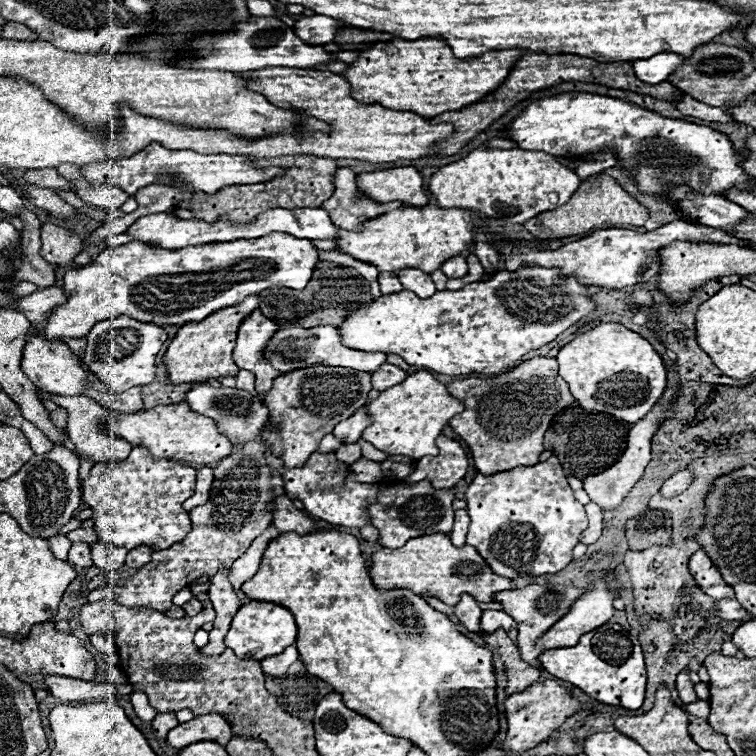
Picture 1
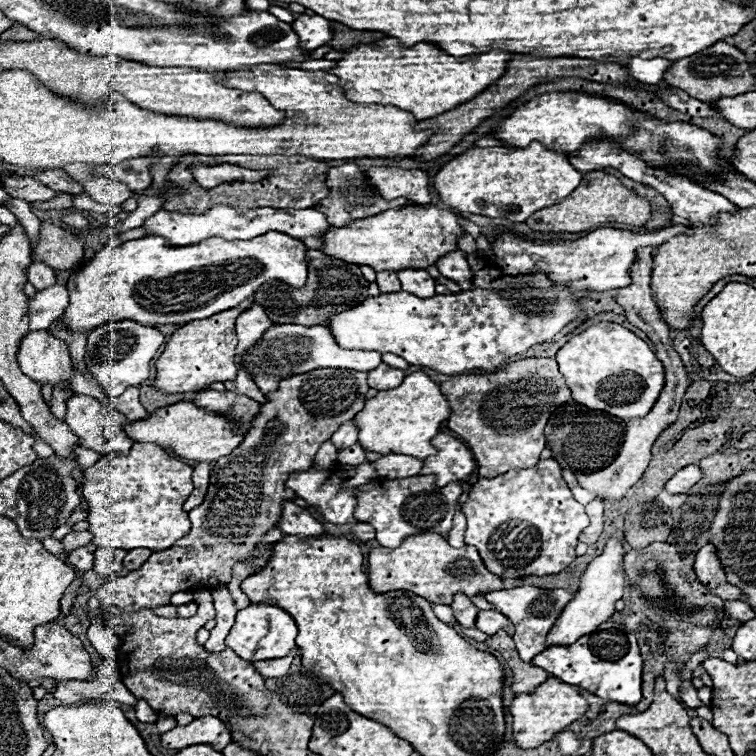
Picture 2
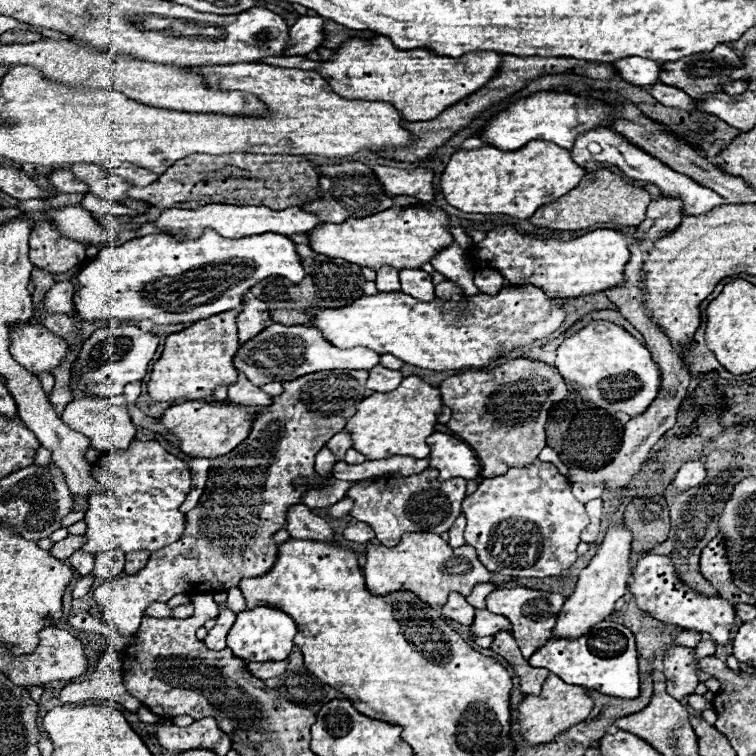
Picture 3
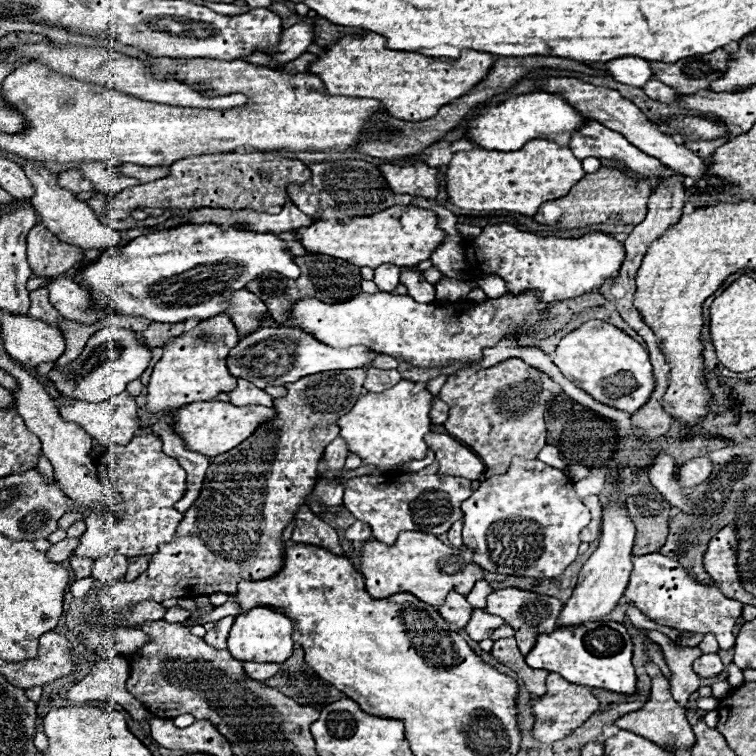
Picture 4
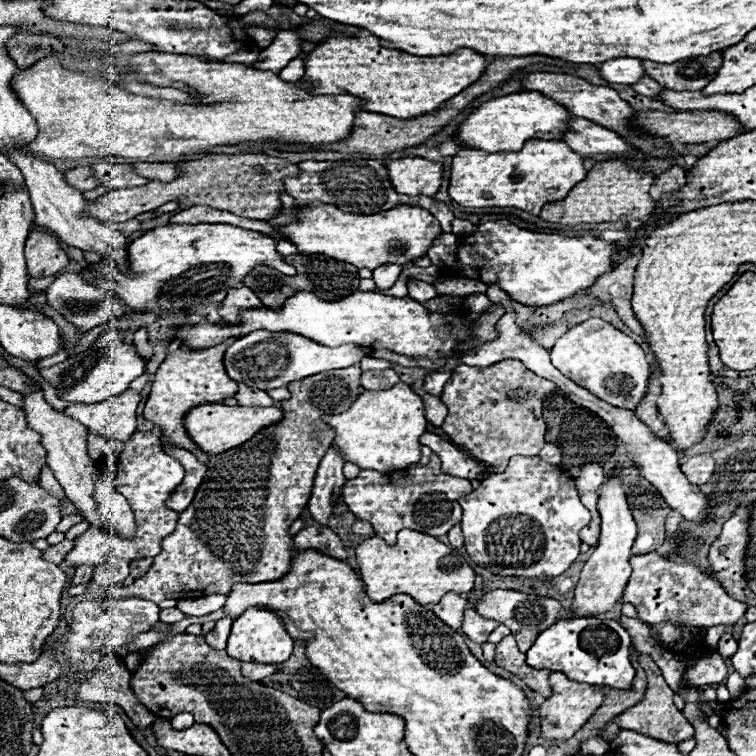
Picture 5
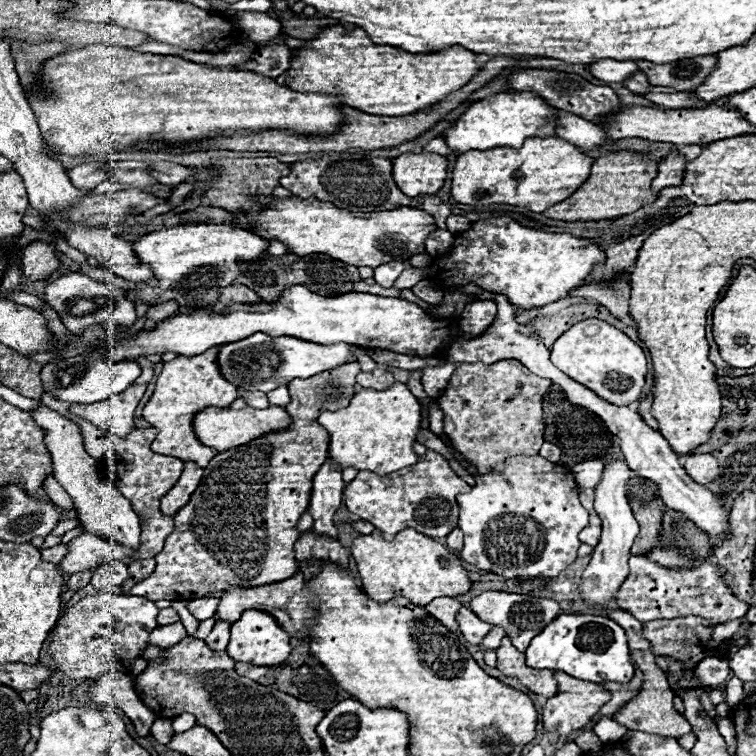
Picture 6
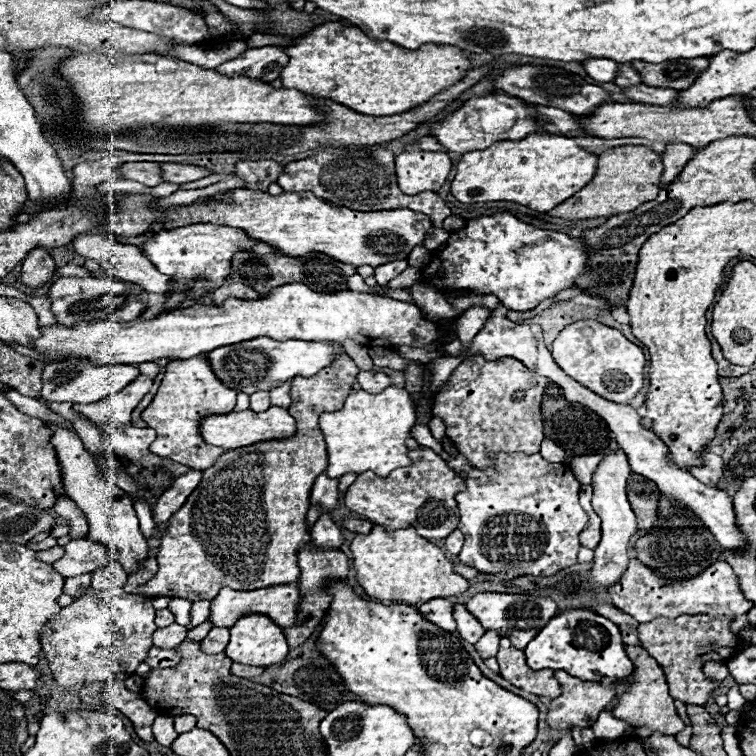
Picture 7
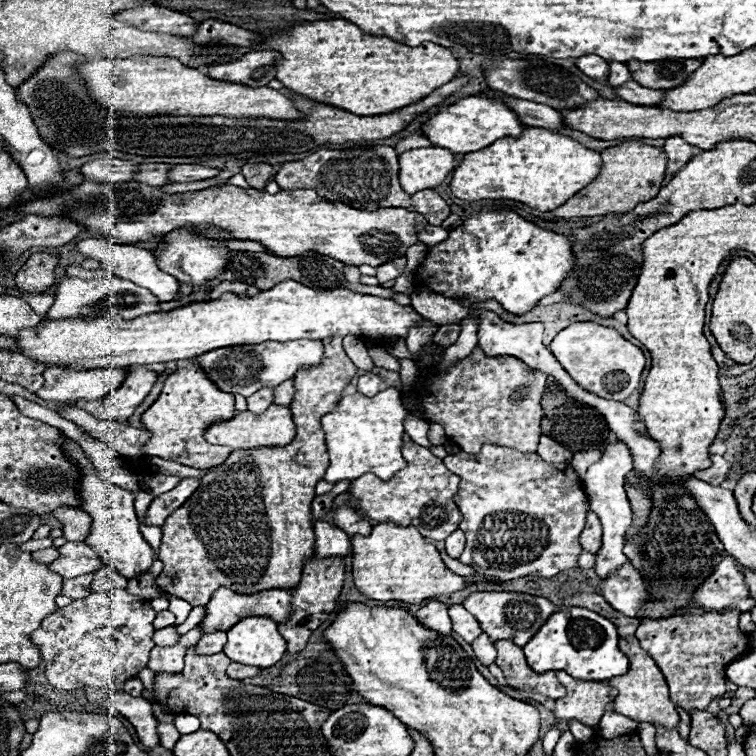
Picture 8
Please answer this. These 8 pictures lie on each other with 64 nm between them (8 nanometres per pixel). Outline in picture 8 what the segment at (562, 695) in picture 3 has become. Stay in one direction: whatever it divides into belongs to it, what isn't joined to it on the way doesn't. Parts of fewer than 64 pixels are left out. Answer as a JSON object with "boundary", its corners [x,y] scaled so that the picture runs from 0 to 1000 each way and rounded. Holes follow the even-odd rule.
{"boundary":[[[735,889],[735,897],[749,907],[749,921],[738,923],[730,939],[735,955],[765,952],[775,960],[788,960],[817,918],[815,910],[796,902],[767,902],[741,889]]]}

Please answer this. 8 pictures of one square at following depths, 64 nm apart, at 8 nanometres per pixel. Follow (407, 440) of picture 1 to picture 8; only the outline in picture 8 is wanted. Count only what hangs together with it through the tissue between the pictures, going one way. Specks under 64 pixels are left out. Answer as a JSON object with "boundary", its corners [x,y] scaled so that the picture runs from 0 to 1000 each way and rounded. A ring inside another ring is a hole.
{"boundary":[[[511,513],[492,526],[474,519],[466,524],[455,524],[447,532],[444,545],[429,548],[423,556],[437,601],[437,616],[429,627],[429,635],[444,640],[455,632],[468,635],[484,624],[492,624],[505,635],[516,635],[540,614],[534,611],[529,595],[537,553],[540,542],[534,540],[532,521],[524,513]]]}

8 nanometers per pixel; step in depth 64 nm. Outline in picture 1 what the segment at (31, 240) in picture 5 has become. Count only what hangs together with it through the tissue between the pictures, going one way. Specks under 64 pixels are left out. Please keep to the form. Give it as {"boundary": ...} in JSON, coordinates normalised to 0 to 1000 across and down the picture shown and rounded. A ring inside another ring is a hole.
{"boundary":[[[56,296],[56,341],[66,349],[87,352],[108,333],[106,312],[74,296]]]}

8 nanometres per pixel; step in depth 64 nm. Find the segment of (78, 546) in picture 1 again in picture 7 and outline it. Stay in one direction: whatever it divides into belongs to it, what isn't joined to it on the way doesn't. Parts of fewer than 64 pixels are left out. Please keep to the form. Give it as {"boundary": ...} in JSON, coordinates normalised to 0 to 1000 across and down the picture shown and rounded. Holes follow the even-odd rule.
{"boundary":[[[106,759],[101,765],[90,765],[85,772],[85,786],[93,786],[98,791],[111,788],[114,778],[119,775],[119,765],[122,765],[122,759]]]}

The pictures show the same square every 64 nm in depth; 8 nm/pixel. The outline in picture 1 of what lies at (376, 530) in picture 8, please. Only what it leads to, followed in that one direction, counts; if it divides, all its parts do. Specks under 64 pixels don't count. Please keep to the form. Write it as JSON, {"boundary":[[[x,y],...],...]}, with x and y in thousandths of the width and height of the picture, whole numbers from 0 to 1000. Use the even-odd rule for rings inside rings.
{"boundary":[[[585,704],[542,712],[532,725],[503,725],[492,735],[492,770],[503,780],[519,780],[526,775],[542,778],[553,788],[577,788],[593,802],[603,802],[608,786],[624,786],[632,796],[653,796],[651,786],[683,778],[677,767],[659,762],[648,754],[648,749],[635,738],[630,725],[598,722],[595,712]]]}

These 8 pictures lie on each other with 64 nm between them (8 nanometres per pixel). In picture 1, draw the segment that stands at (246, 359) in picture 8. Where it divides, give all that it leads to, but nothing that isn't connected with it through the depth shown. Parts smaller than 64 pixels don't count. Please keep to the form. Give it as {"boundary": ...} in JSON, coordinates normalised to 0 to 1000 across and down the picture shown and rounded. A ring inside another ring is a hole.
{"boundary":[[[378,431],[370,434],[360,450],[354,452],[354,460],[349,466],[354,479],[368,489],[368,492],[384,492],[392,487],[405,487],[413,481],[429,481],[429,484],[452,484],[452,487],[466,487],[476,492],[492,492],[500,489],[511,479],[511,468],[503,466],[479,466],[468,463],[452,455],[452,444],[447,431],[415,431],[415,434],[397,434],[397,431]]]}

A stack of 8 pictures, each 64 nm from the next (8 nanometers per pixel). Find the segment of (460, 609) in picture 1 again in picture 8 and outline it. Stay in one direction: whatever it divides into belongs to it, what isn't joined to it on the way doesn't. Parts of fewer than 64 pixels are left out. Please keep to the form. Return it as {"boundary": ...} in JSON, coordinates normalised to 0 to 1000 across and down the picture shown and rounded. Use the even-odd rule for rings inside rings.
{"boundary":[[[569,794],[548,815],[553,817],[556,825],[561,825],[569,833],[577,833],[582,839],[598,836],[598,820],[593,815],[593,799],[582,796],[582,794]]]}

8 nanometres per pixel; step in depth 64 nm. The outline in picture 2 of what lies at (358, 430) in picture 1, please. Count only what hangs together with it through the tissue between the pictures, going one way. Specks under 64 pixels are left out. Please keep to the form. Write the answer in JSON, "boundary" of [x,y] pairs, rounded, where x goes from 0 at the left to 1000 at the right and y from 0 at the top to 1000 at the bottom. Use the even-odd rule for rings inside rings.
{"boundary":[[[460,556],[455,558],[442,574],[439,574],[439,585],[444,587],[444,593],[458,593],[474,585],[474,563],[471,556]]]}

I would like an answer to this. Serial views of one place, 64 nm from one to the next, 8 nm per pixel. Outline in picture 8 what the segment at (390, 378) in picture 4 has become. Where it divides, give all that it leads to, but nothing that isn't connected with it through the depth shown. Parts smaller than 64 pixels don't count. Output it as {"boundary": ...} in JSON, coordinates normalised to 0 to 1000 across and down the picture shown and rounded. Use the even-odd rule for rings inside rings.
{"boundary":[[[484,492],[474,500],[474,519],[484,521],[484,524],[495,524],[503,519],[503,508],[505,508],[505,500],[492,495],[492,492]]]}

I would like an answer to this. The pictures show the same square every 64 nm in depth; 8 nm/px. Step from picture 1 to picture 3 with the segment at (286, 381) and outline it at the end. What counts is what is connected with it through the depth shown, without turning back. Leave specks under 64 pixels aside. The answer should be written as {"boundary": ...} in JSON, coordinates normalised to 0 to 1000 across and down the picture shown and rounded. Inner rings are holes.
{"boundary":[[[423,489],[405,495],[386,505],[376,505],[376,519],[360,526],[357,537],[349,537],[331,569],[331,577],[312,590],[307,598],[280,608],[270,653],[259,672],[246,677],[246,701],[235,717],[198,733],[196,746],[177,762],[153,765],[138,770],[124,780],[124,794],[135,804],[138,820],[156,831],[161,841],[180,836],[183,820],[190,812],[190,802],[198,796],[222,796],[230,786],[267,786],[267,783],[299,783],[312,775],[320,765],[336,765],[352,759],[365,743],[368,720],[360,712],[362,704],[376,698],[378,677],[386,667],[394,667],[402,656],[405,643],[389,643],[389,632],[415,630],[415,603],[431,585],[447,574],[460,550],[471,545],[471,537],[481,529],[487,492],[484,489]]]}

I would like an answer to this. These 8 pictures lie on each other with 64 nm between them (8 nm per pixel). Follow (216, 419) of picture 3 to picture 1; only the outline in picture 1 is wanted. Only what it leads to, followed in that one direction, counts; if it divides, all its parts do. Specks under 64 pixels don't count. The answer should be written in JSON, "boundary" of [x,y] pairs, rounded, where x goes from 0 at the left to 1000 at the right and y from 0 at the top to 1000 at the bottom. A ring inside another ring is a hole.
{"boundary":[[[246,532],[204,537],[180,548],[164,548],[159,542],[151,542],[151,550],[143,556],[140,566],[175,590],[196,593],[196,598],[206,608],[230,606],[243,611],[278,614],[299,606],[307,598],[307,587],[288,571],[286,561],[278,553],[254,545]]]}

